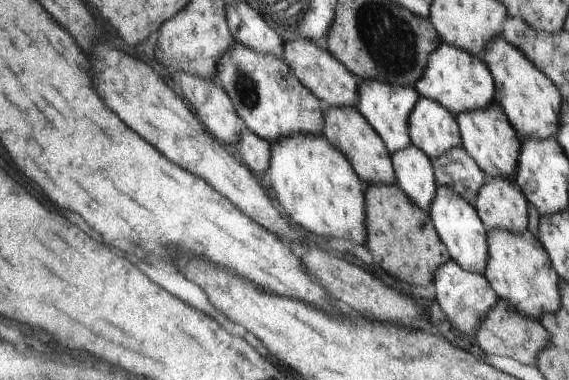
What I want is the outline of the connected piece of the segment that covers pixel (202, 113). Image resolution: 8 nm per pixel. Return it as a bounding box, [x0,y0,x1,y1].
[177,72,246,148]

